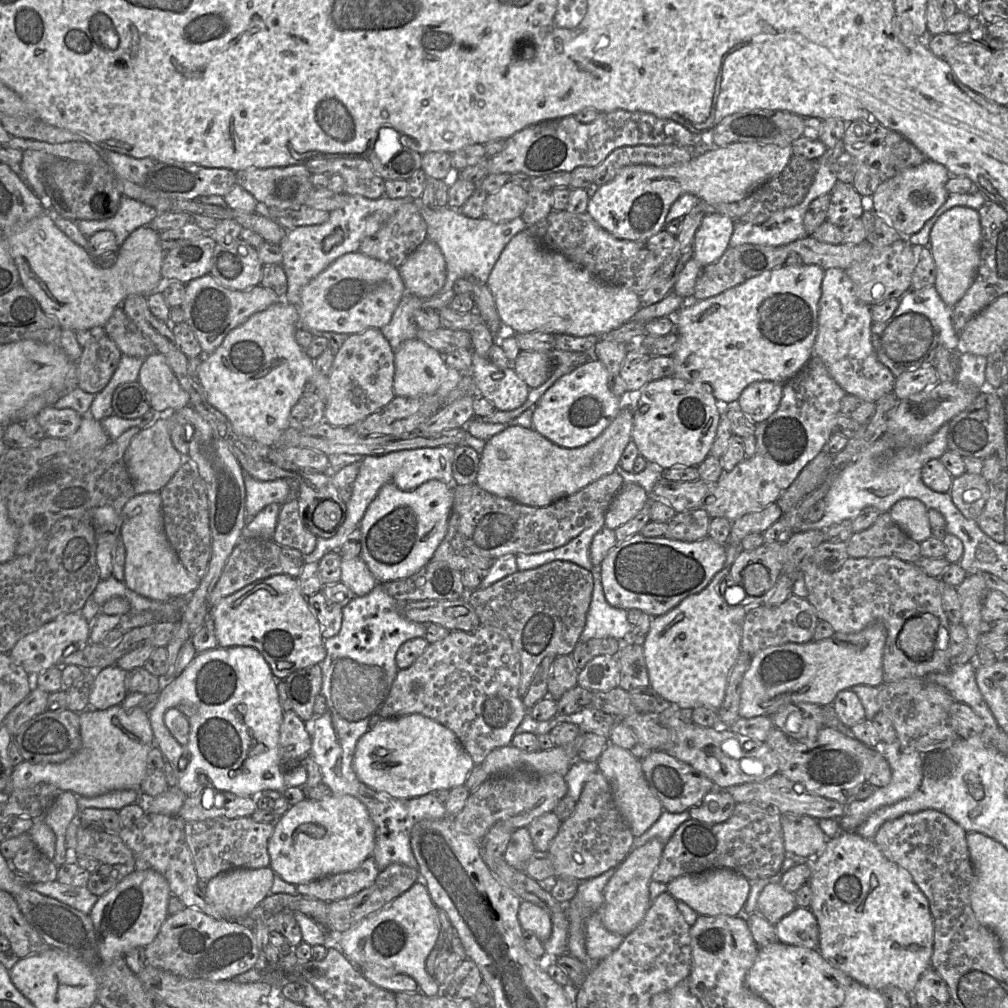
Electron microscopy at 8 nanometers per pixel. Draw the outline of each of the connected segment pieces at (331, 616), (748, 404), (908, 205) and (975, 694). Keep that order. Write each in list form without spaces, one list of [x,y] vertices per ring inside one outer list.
[[[322,591],[309,597],[307,601],[321,626],[321,635],[324,639],[337,635],[342,625],[342,607],[327,599]]]
[[[756,381],[741,392],[737,406],[755,424],[770,417],[778,408],[783,393],[783,384],[771,381]]]
[[[926,160],[920,165],[899,171],[895,176],[884,180],[869,200],[869,207],[882,217],[903,237],[909,237],[922,229],[949,196],[946,183],[951,177],[945,166]]]
[[[976,663],[952,666],[945,672],[929,673],[924,678],[943,686],[955,701],[969,705],[983,720],[985,726],[997,725],[976,682]]]

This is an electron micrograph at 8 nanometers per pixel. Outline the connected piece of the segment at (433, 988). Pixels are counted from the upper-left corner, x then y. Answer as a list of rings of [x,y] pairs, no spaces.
[[[419,879],[389,905],[338,935],[333,945],[359,969],[407,974],[417,982],[419,992],[432,997],[442,993],[442,989],[434,976],[427,972],[425,962],[439,938],[438,908],[432,901],[425,883]]]

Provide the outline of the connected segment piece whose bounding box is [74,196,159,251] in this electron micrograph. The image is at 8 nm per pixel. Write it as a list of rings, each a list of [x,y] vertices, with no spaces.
[[[121,196],[116,214],[104,220],[80,220],[76,222],[81,233],[89,238],[102,230],[114,232],[118,251],[127,237],[136,229],[147,226],[159,215],[159,212],[137,200]]]

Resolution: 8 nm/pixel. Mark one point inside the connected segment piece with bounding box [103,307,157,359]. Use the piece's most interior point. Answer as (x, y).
(131, 341)

